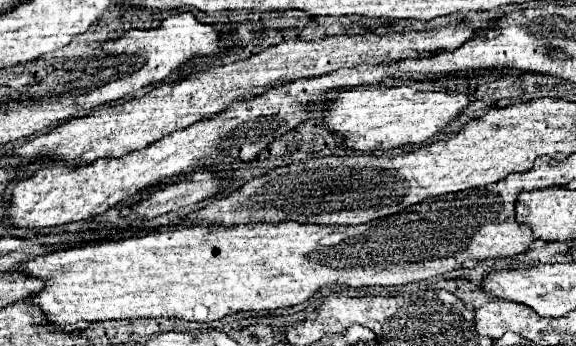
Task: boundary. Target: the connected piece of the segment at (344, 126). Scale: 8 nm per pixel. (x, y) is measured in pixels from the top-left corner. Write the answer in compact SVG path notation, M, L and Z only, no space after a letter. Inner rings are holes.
M407 85L387 87L387 89L349 89L341 93L341 101L333 103L329 113L323 115L325 125L331 131L345 135L345 145L357 151L375 151L375 149L393 149L407 143L423 143L437 135L441 129L451 125L471 103L475 101L473 93L461 91L413 91Z

